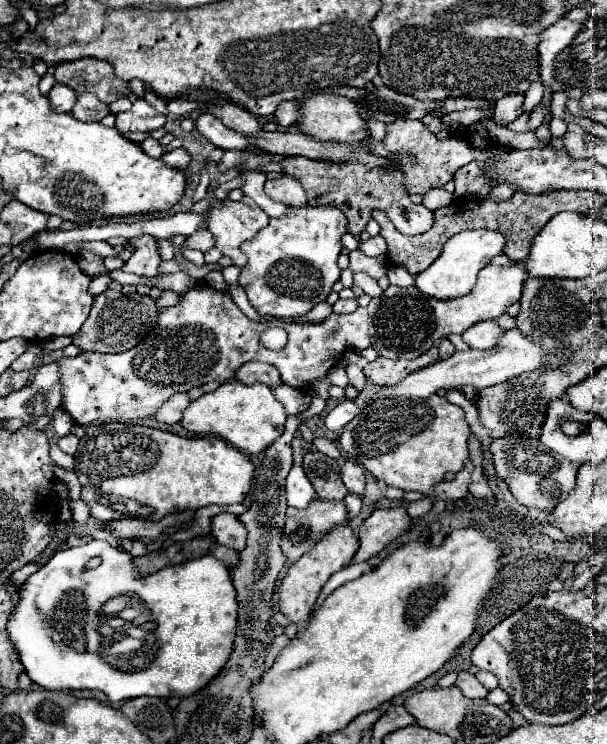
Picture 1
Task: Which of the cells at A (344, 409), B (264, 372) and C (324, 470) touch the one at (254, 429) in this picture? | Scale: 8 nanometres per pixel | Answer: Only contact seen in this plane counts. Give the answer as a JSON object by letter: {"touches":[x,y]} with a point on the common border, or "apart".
{"A":"apart","B":{"touches":[252,384]},"C":"apart"}

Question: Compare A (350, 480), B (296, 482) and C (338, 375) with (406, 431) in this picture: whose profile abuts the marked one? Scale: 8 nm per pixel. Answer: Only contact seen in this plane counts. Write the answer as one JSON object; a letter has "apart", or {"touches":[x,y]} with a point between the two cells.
{"A":{"touches":[355,462]},"B":"apart","C":"apart"}

